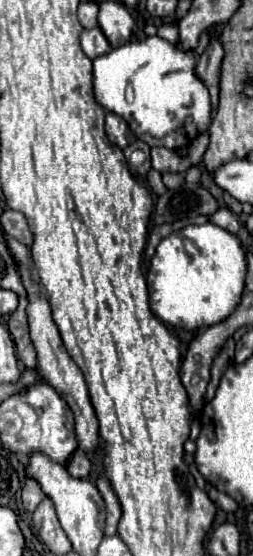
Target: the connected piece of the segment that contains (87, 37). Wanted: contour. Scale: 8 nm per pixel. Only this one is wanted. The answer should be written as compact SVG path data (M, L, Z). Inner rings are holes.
M93 27L81 33L81 49L89 59L95 59L95 57L101 57L103 53L109 53L111 45L107 43L103 31L99 27Z

